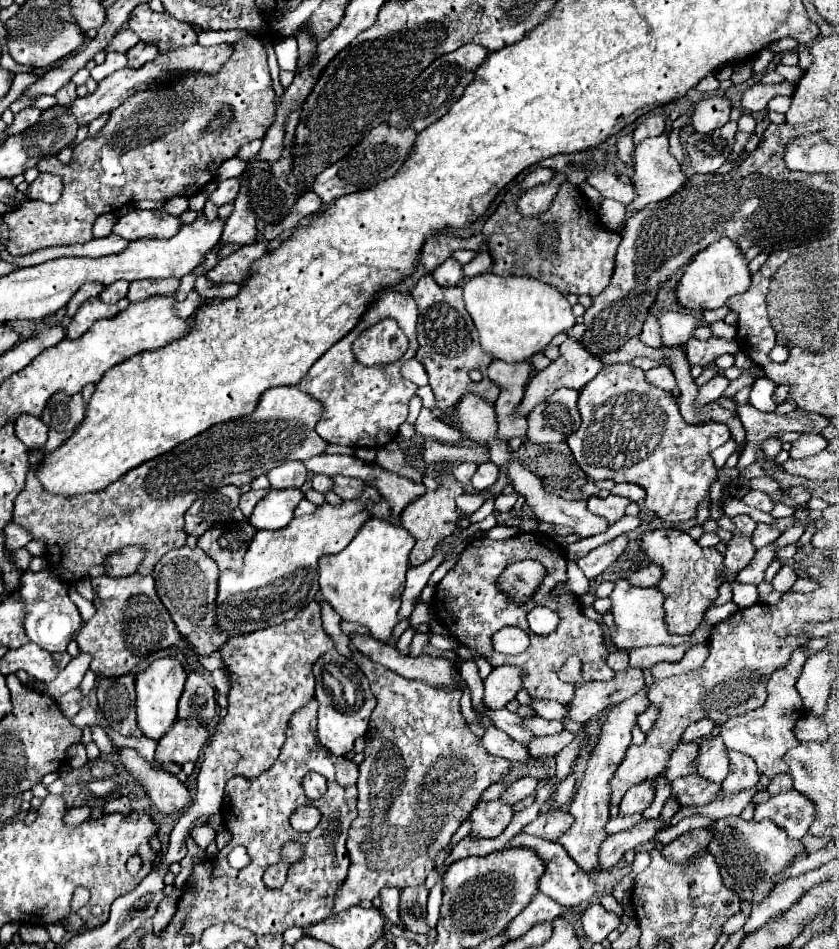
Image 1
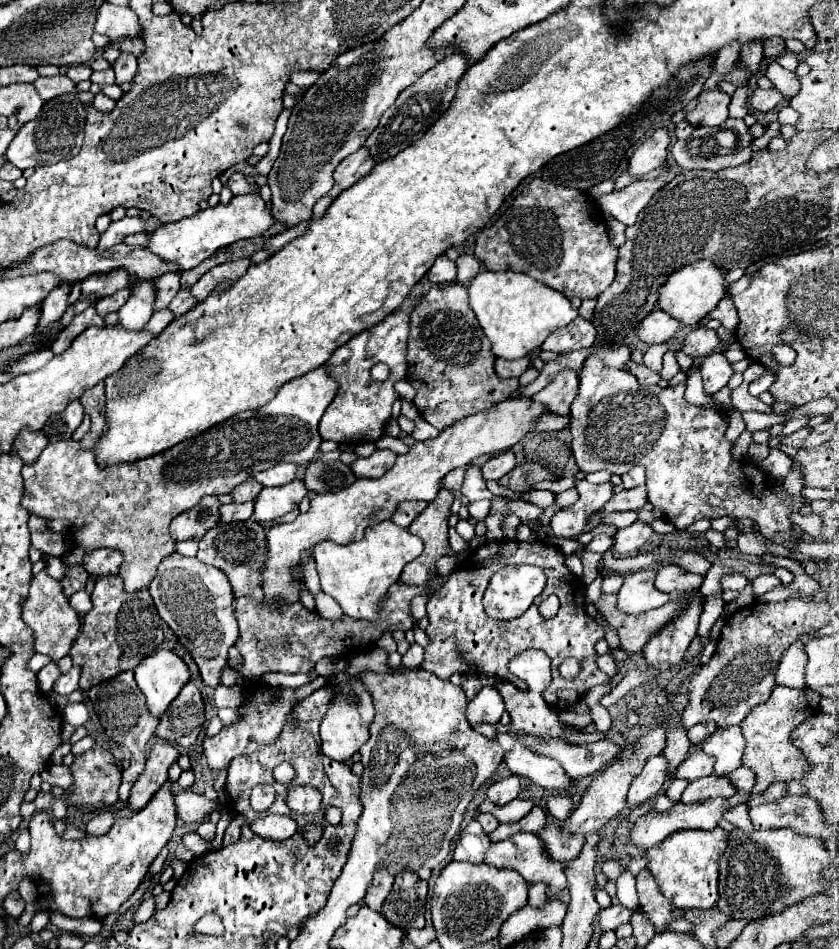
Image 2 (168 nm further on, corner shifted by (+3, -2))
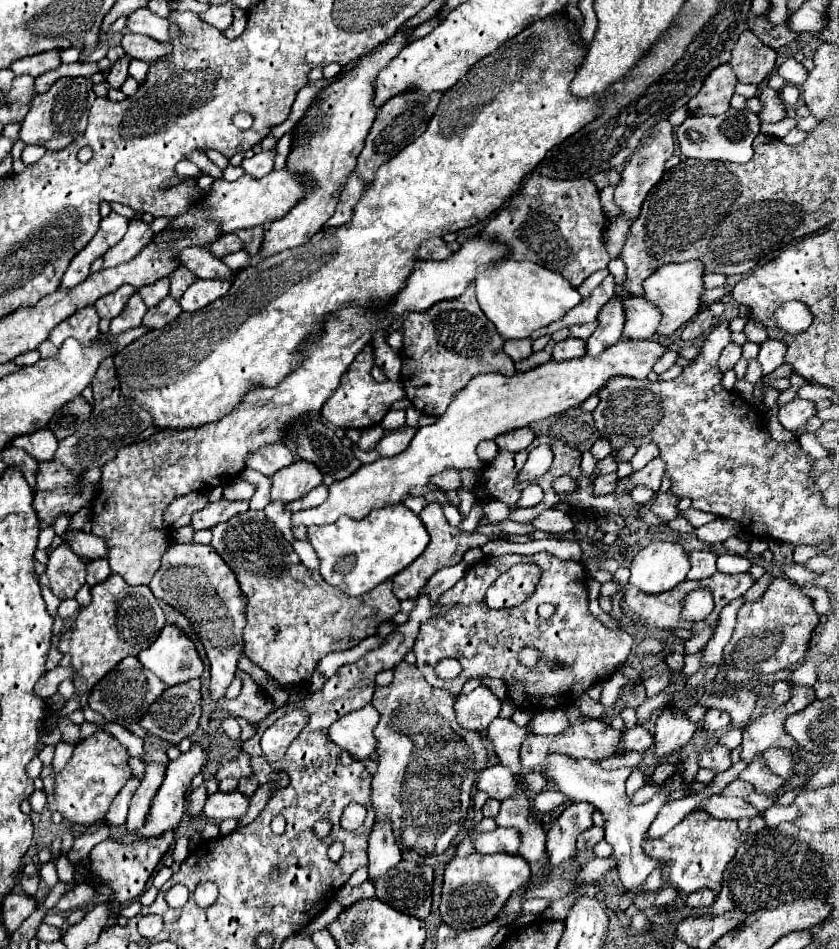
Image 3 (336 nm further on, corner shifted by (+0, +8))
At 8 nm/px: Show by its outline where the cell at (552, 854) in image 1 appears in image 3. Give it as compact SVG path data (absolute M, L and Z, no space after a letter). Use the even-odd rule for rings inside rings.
M496 828L492 832L478 834L474 838L474 848L480 854L496 854L496 852L518 854L520 844L522 844L520 832L514 828Z

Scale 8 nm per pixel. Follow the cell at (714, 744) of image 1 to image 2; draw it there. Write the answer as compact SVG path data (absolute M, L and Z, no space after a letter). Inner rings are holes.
M739 726L731 728L717 728L705 742L703 752L717 758L715 774L731 774L735 768L741 766L743 756L743 732Z

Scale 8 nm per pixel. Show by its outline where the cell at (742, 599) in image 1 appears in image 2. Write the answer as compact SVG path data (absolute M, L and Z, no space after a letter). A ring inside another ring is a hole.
M737 572L725 574L725 576L721 578L723 590L743 590L745 584L747 584L747 578L745 578L743 574L737 574Z

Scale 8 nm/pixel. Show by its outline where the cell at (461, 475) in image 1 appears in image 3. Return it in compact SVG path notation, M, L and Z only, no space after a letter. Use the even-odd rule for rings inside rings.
M448 468L442 474L436 474L434 478L430 478L430 484L440 486L444 492L448 490L460 490L462 488L462 478L460 478L460 470Z

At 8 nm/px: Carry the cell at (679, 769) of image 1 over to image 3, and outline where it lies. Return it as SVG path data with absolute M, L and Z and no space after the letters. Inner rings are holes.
M716 744L712 750L702 752L698 756L698 764L702 768L714 768L714 770L722 772L722 770L730 768L730 750L726 746L722 746L722 744Z

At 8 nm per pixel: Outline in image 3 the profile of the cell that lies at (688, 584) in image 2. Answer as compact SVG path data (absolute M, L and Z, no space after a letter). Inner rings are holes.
M690 552L690 572L688 580L708 578L716 572L716 554L714 552Z

